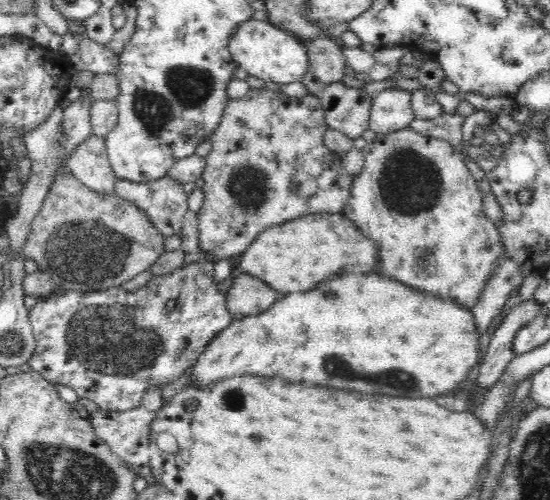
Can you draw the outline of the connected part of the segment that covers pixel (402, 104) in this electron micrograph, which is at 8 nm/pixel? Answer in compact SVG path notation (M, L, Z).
M392 87L373 96L369 127L376 133L410 127L414 119L411 91Z

